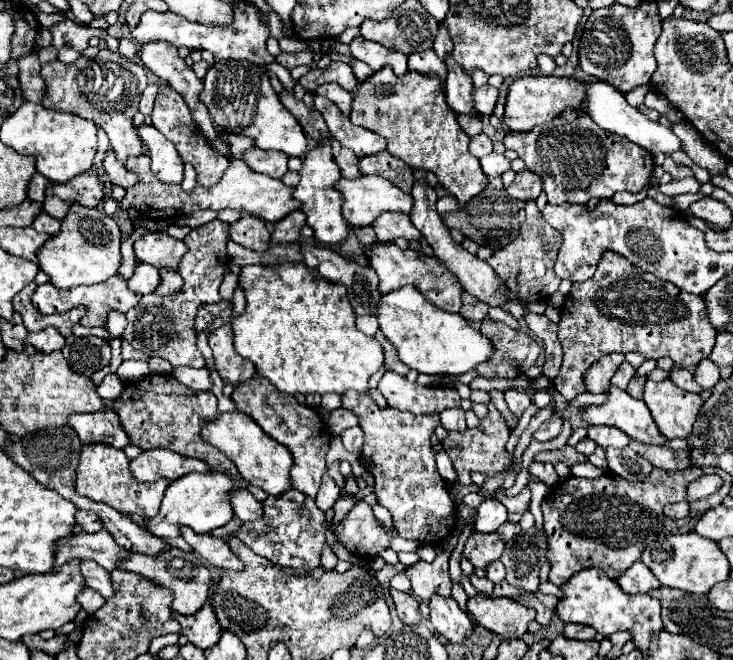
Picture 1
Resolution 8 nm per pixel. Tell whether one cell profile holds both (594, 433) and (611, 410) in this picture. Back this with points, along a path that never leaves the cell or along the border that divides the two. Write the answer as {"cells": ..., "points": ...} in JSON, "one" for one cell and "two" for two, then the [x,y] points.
{"cells":"two","points":[[588,425],[605,425],[608,427],[619,428],[619,430],[625,432],[625,434],[627,434],[627,436],[629,436],[629,438],[632,439]]}

